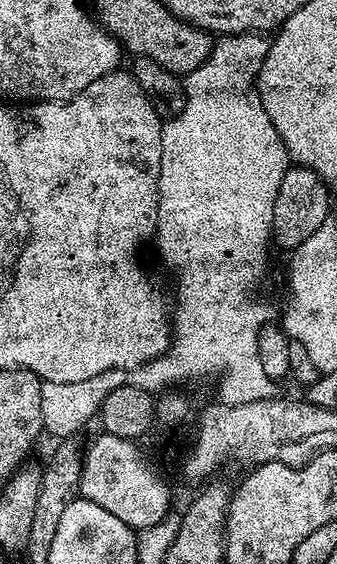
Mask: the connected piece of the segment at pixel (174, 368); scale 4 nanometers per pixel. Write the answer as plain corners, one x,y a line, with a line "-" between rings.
246,33
243,35
221,35
220,38
214,42
213,48
211,49
211,53
207,57
207,61
203,61
203,65
199,65
199,69
195,69
189,75
184,76
183,79
183,90
185,93
185,104
183,105
183,109
177,115
172,116
162,126
161,129
161,164
159,165
159,189
157,190
157,229
155,232
155,244
157,243
158,251
157,255
161,258
161,263
163,266
166,267
167,270
173,274
173,279
177,282
177,303
175,299
175,306
172,308
171,311
171,318
173,321
173,342
169,345
169,350
165,352
165,354
160,355
157,359
151,360
149,363
144,363
142,367
135,367
131,371
108,371
107,373
99,373
99,377
91,377
87,381
55,381
54,383
46,383
42,382
41,384
41,396
39,397
39,413
41,414
41,425
46,436
54,435
57,438
57,441
65,441
68,440
70,437
73,437
73,434
76,431
81,430
83,427
87,426
89,422
96,420
98,418
99,412
101,410
101,406
103,405
103,401
107,399
107,393
112,393
114,389
119,389
119,385
123,385
126,383
127,385
135,385
139,389
143,389
144,391
150,393
161,393
164,392
166,389
173,389
176,388
178,385
177,383
213,383
217,379
217,395
222,404
227,407
234,407
235,405
247,405
251,401
263,401
264,399
271,399
274,398
278,394
277,387
279,387
278,380
272,379
271,377
267,377
267,373
263,373
263,364
259,362
259,329
263,326
266,321
272,320
274,318
273,311
269,307
264,307
261,303
256,303
253,300
253,294
256,293
257,290
261,287
261,278
265,275
265,266
269,263
269,247
271,248
271,234
270,231
272,229
272,213
274,212
275,206
275,199
279,194
279,187
280,182
283,181
283,175
286,170
291,166
291,160
289,158
289,154
287,153
287,149
283,145
283,141
279,137
279,133
275,133
275,125
271,125
271,117
267,117
267,113
263,109
263,105
261,104
261,99
257,95
257,74
259,73
259,69
263,65
263,61
267,57
267,53
269,52
269,45
270,40
266,38
264,34
261,33

